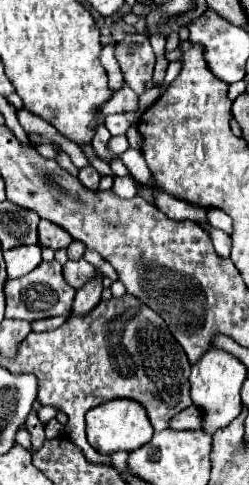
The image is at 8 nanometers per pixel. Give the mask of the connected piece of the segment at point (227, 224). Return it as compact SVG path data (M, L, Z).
M211 210L209 212L209 220L213 222L213 226L215 228L221 228L223 232L227 232L227 234L231 234L233 232L233 220L229 218L229 214L225 214L223 210Z

